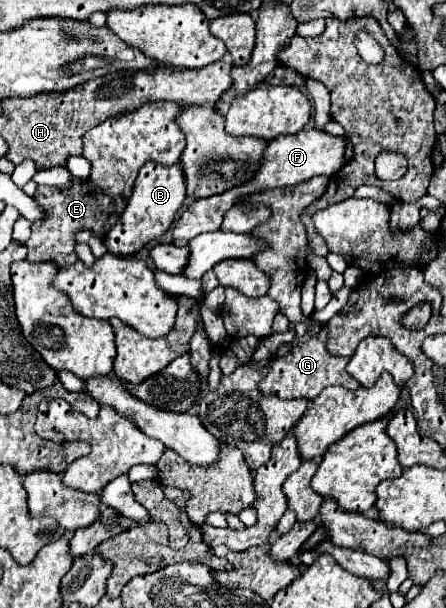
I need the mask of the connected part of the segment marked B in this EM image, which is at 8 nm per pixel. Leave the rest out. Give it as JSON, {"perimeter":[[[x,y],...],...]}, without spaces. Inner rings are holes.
{"perimeter":[[[153,161],[143,165],[135,179],[135,187],[125,211],[105,235],[107,251],[111,255],[123,255],[123,257],[135,255],[137,251],[141,251],[141,247],[161,237],[171,227],[171,223],[175,221],[175,213],[179,211],[183,201],[185,201],[185,177],[181,165],[173,165],[169,169]]]}

